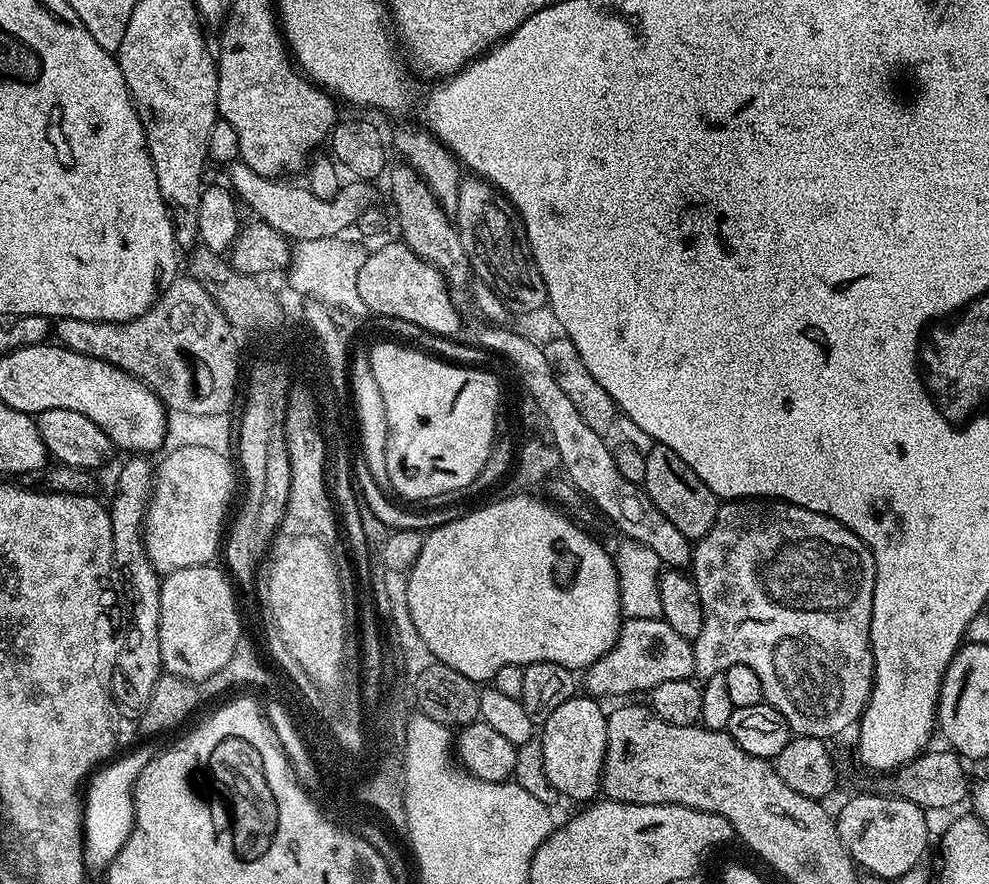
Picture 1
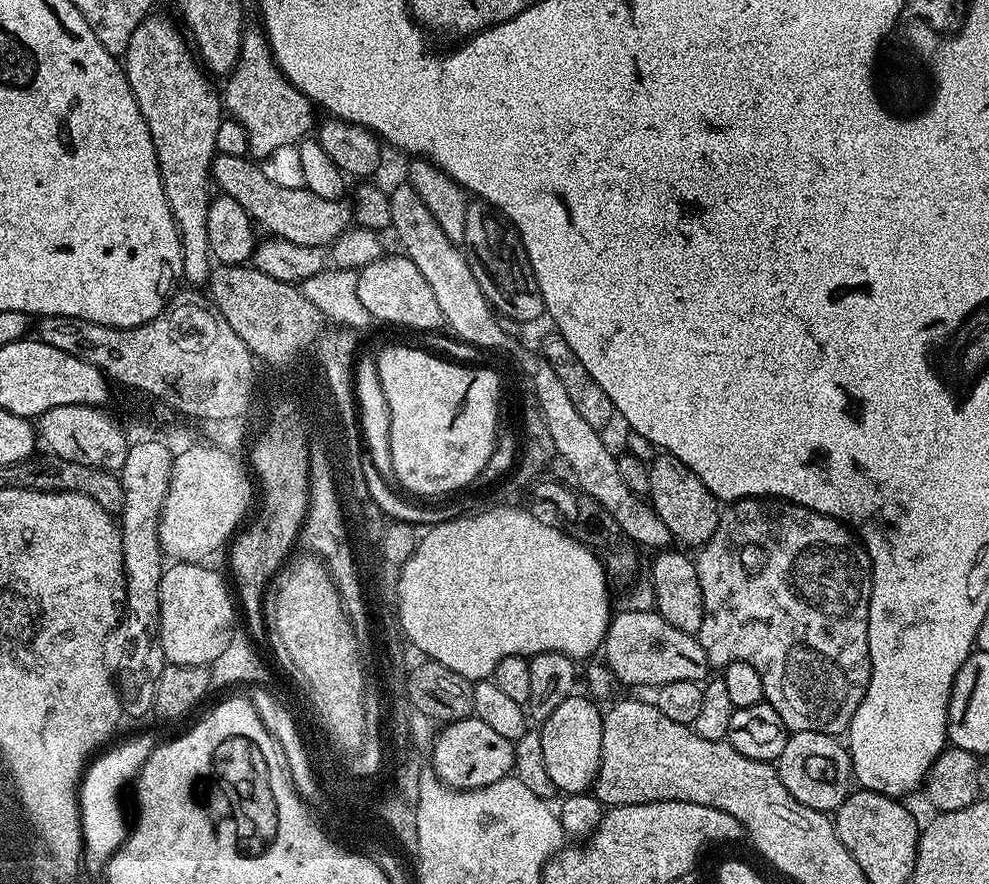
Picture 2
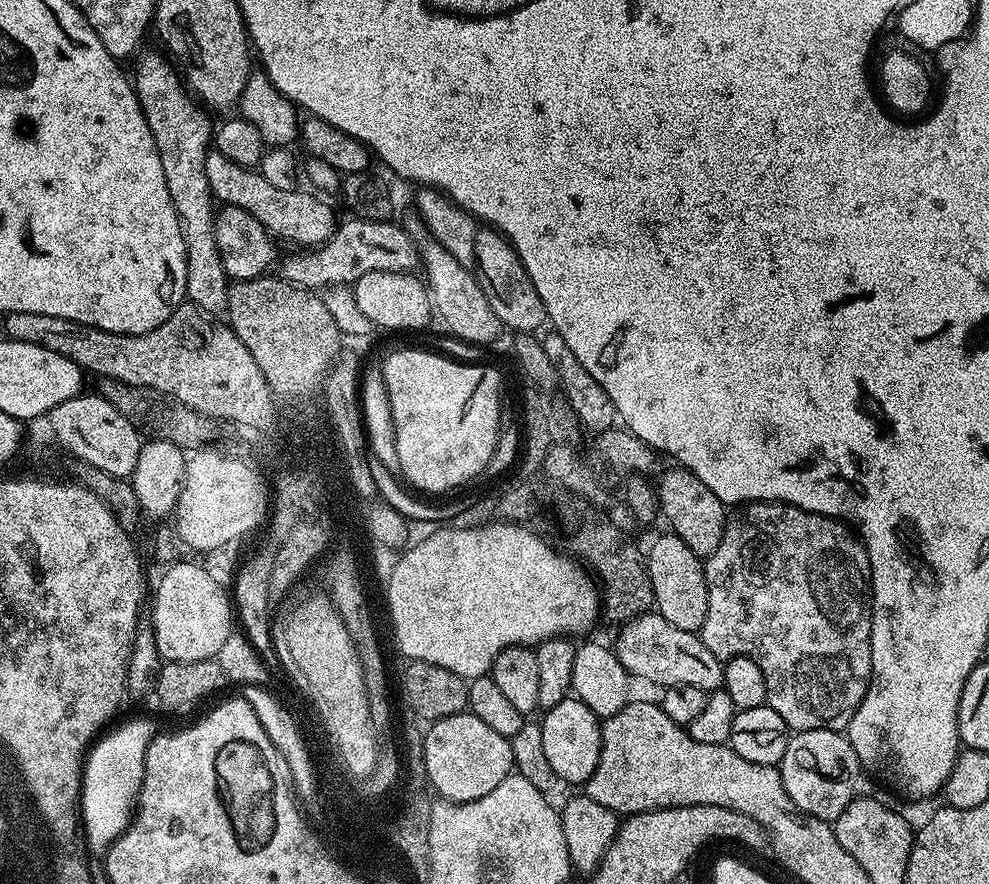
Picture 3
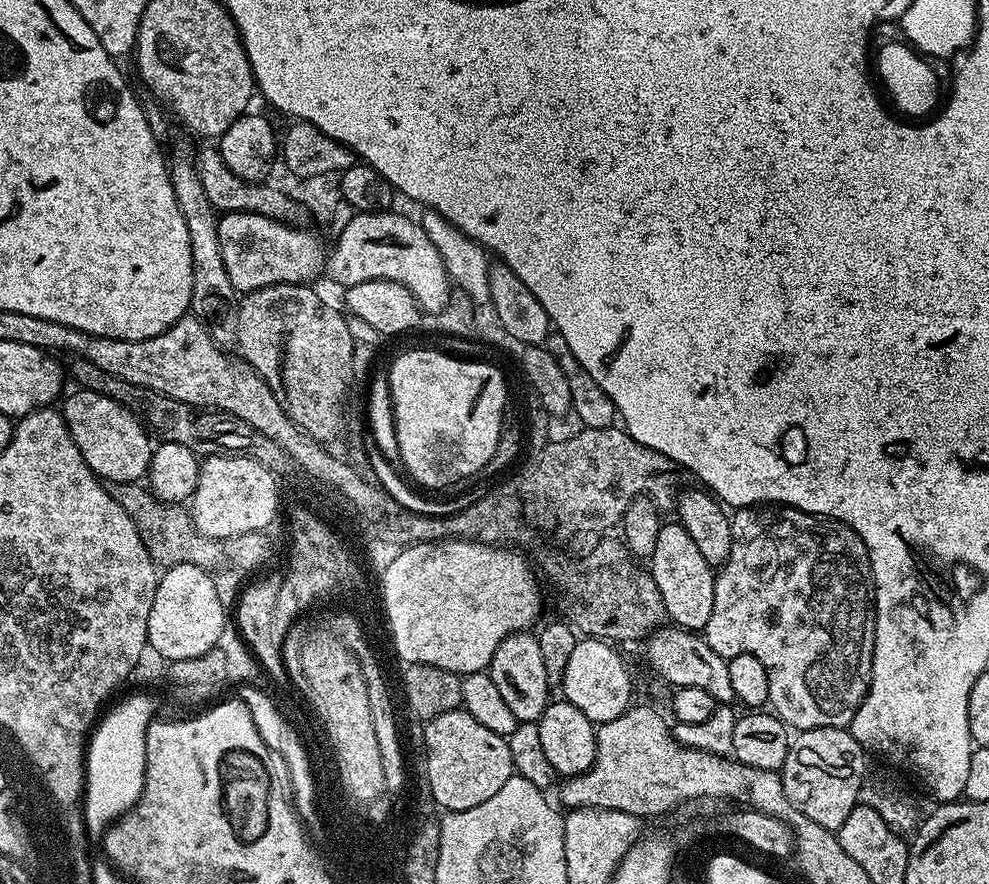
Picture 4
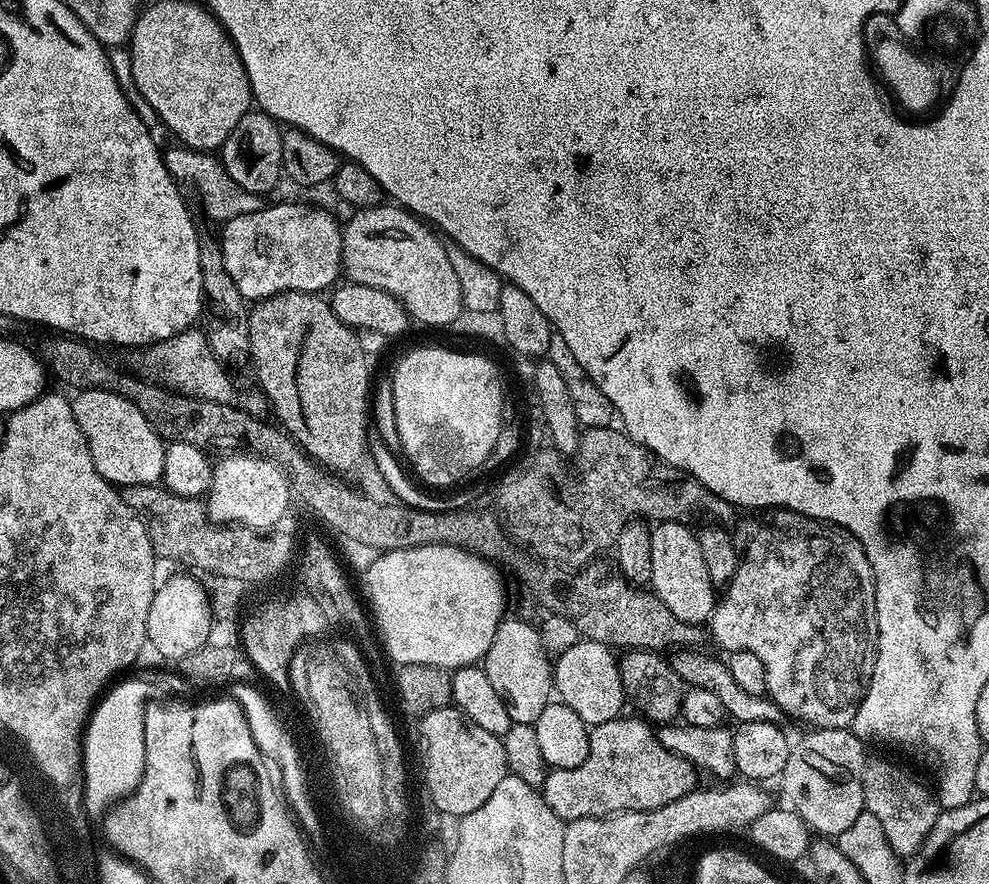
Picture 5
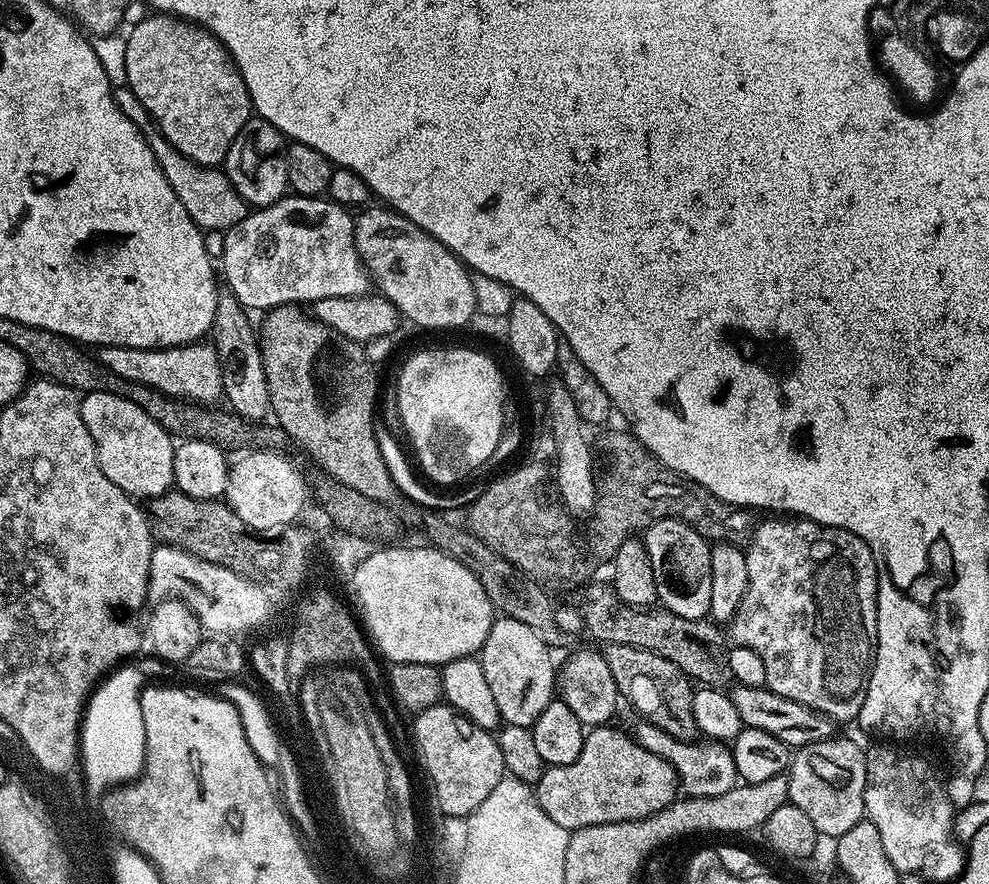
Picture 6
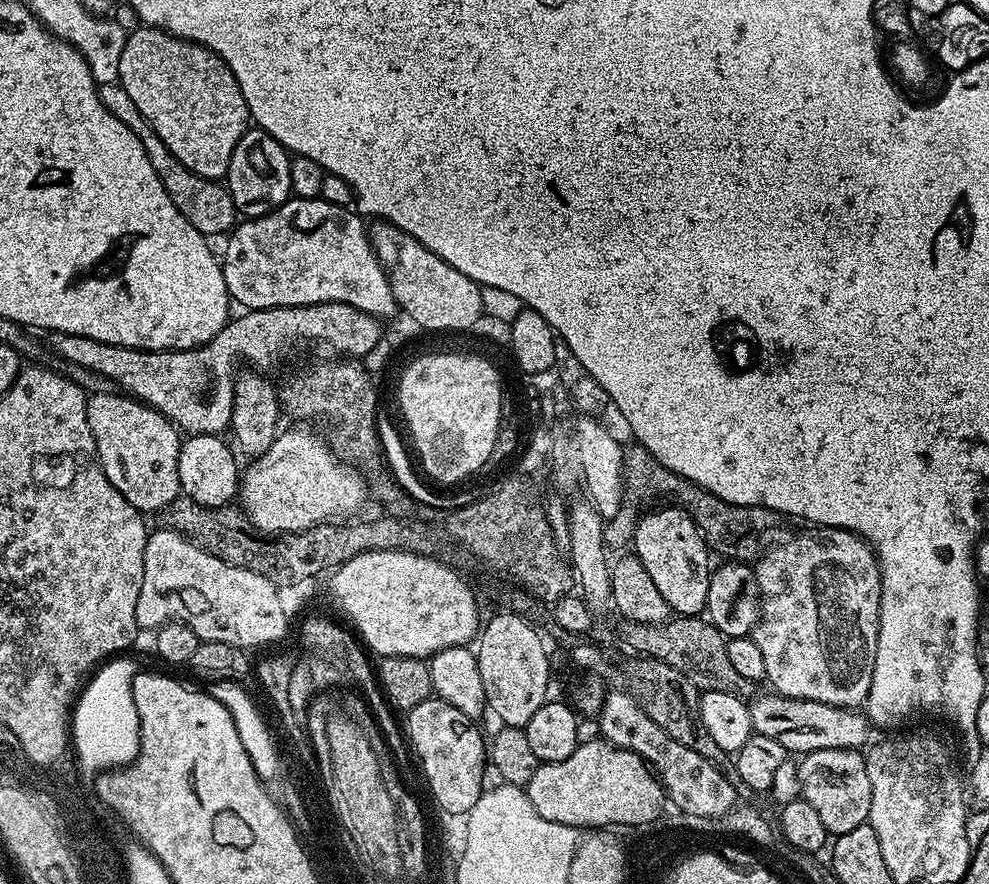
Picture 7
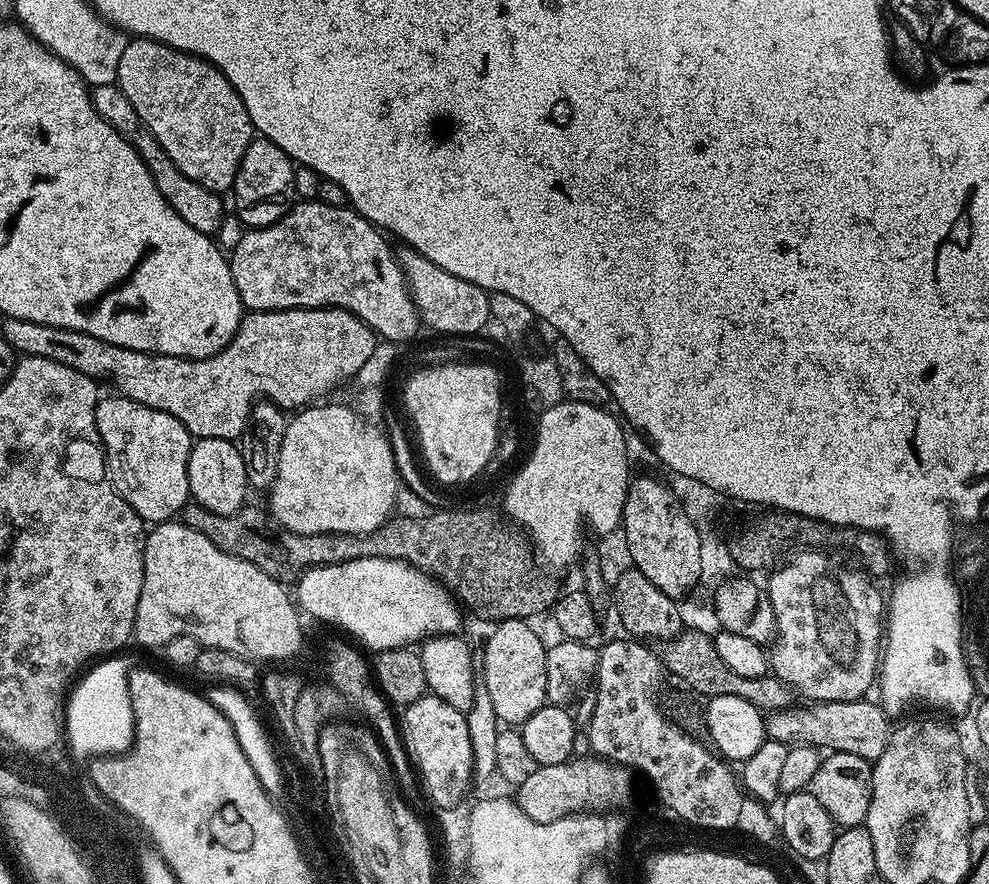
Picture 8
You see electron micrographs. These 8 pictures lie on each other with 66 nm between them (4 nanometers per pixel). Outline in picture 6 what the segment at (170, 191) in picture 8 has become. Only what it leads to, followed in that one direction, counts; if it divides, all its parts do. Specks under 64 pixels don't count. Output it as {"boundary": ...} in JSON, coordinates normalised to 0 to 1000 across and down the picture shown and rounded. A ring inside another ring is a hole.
{"boundary":[[[129,98],[114,100],[113,109],[117,112],[119,124],[123,124],[123,129],[127,129],[127,133],[131,133],[131,138],[135,138],[135,143],[140,143],[140,147],[148,156],[164,197],[168,197],[168,206],[172,206],[172,215],[180,219],[180,229],[188,233],[188,242],[192,242],[194,250],[210,265],[225,265],[232,258],[241,256],[241,251],[246,244],[251,243],[253,235],[237,215],[229,196],[221,189],[206,190],[203,186],[197,186],[176,165],[172,165],[170,157],[155,141],[152,129],[138,114],[138,109]]]}

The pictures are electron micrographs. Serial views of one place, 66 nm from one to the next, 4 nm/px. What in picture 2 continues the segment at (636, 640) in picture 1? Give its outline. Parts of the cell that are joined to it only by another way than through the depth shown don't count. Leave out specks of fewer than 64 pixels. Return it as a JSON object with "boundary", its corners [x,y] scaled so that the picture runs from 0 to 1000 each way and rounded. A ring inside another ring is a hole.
{"boundary":[[[630,689],[627,692],[618,698],[609,730],[610,748],[624,773],[664,778],[676,771],[707,773],[715,768],[718,752],[707,723],[701,716],[683,712],[662,689]]]}

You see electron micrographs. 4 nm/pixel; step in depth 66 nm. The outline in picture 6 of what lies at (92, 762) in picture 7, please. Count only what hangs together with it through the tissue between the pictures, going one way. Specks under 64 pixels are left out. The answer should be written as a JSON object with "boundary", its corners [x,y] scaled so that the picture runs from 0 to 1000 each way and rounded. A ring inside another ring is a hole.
{"boundary":[[[131,752],[114,757],[97,776],[86,798],[85,813],[82,816],[81,855],[86,888],[92,895],[105,896],[130,886],[145,873],[147,826],[142,784],[148,770],[145,762]]]}

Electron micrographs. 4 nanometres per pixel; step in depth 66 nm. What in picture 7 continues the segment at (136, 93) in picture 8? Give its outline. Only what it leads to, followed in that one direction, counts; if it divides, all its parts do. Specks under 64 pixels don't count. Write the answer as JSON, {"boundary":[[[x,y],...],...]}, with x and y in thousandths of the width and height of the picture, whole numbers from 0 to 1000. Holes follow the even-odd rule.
{"boundary":[[[138,29],[138,33],[129,36],[127,52],[123,52],[119,84],[123,102],[131,106],[144,133],[152,138],[160,156],[168,161],[168,170],[172,170],[172,174],[176,174],[176,179],[180,179],[180,183],[184,183],[188,192],[219,206],[230,200],[237,165],[241,165],[241,156],[245,156],[245,152],[251,148],[253,132],[249,111],[245,111],[245,102],[233,75],[221,61],[204,53],[196,45],[174,41],[165,32]]]}

